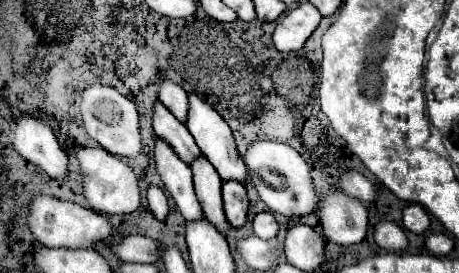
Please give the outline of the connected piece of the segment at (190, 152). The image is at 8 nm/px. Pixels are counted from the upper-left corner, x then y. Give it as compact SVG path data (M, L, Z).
M155 101L153 105L153 131L157 133L157 137L165 139L175 149L175 153L189 165L201 153L187 127L175 115L171 115L161 101Z

